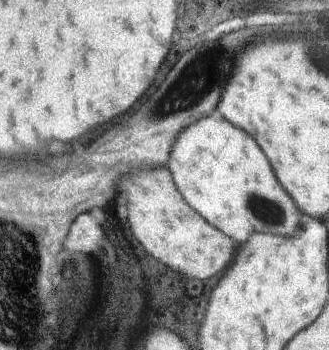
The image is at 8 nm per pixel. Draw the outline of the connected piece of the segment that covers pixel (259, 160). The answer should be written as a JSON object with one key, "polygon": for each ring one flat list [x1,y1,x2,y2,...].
{"polygon":[[214,110,207,116,193,121,184,128,173,143,166,167,172,174,175,186,186,200,210,225,217,227,223,234,233,237,242,245,256,232,290,237,301,224,302,212,296,202,286,193,284,186,277,180,273,166,257,140,246,130,235,126]]}

